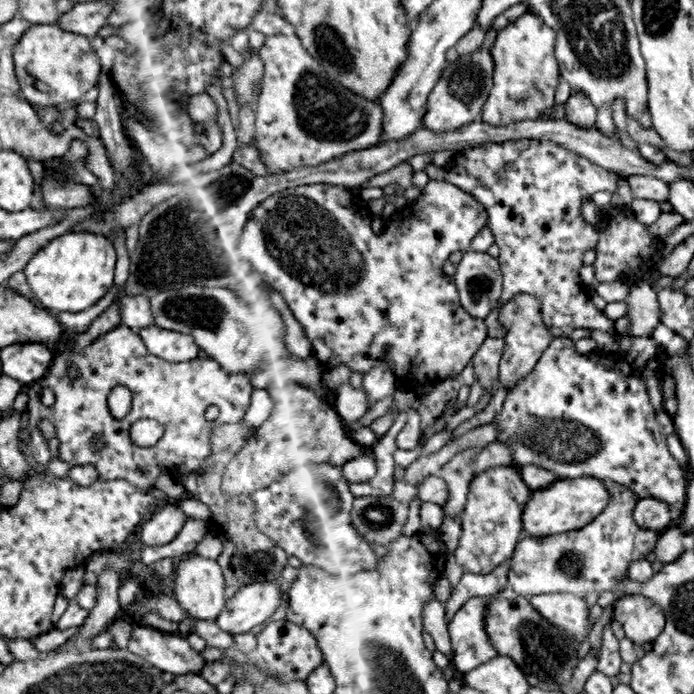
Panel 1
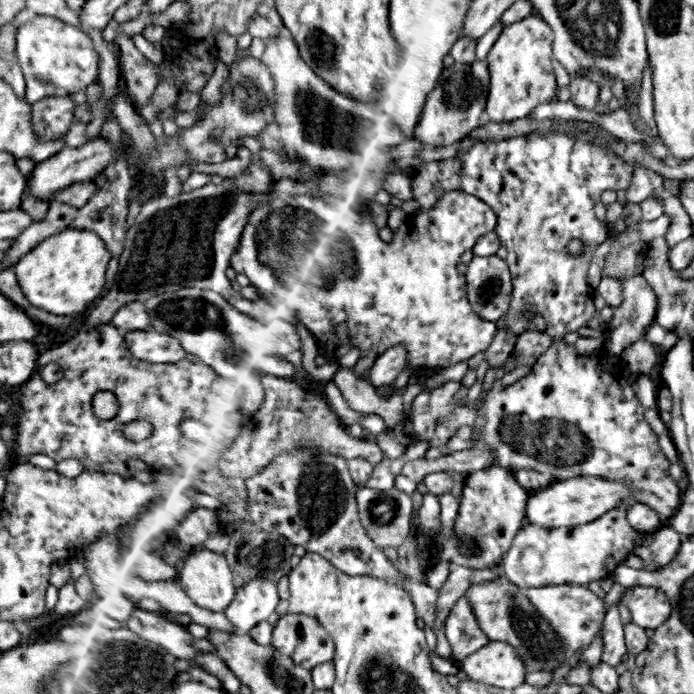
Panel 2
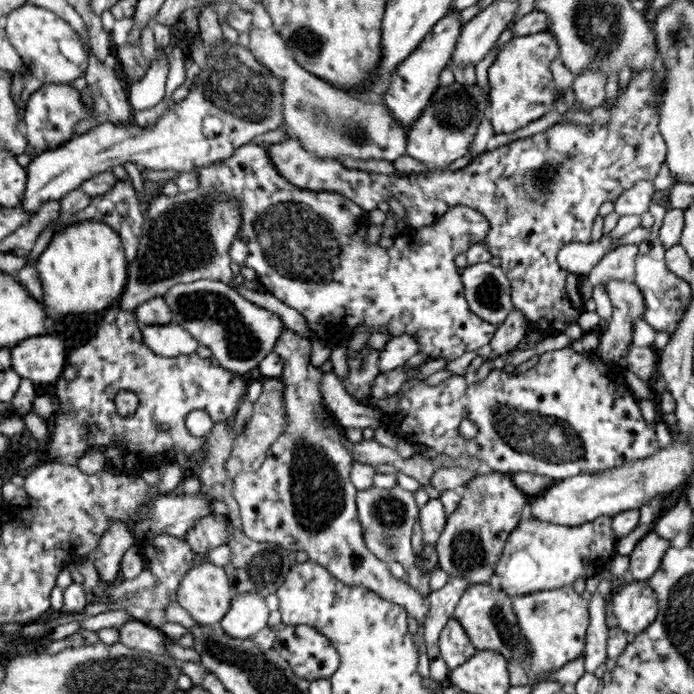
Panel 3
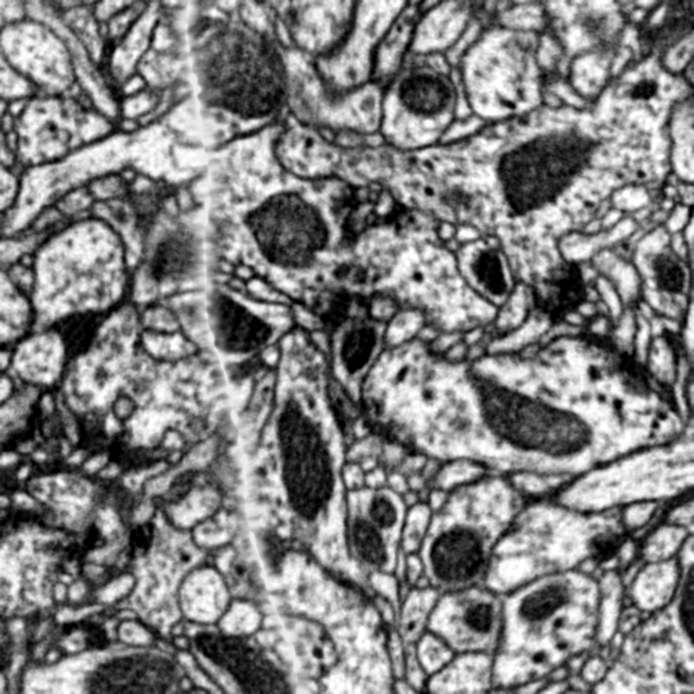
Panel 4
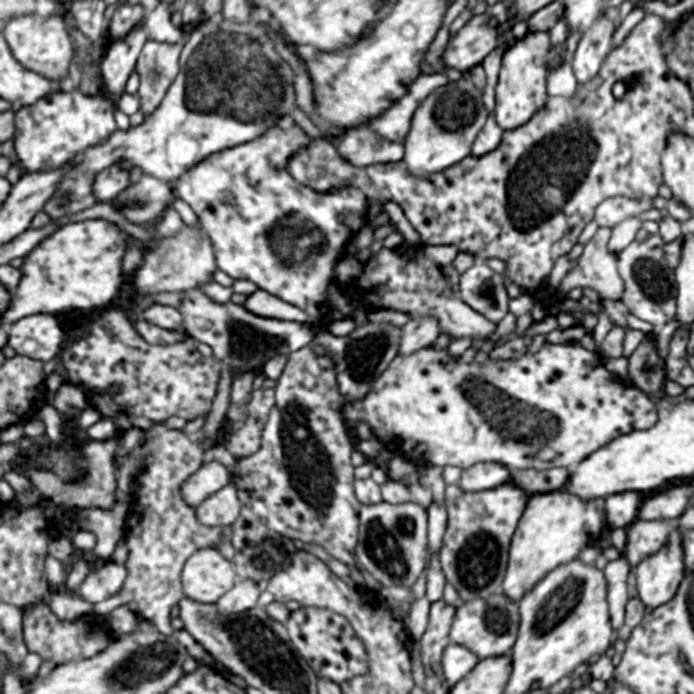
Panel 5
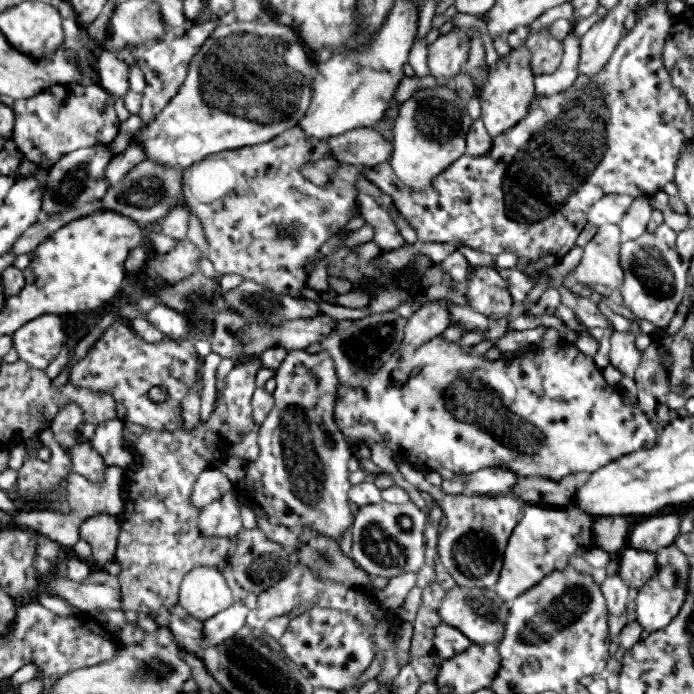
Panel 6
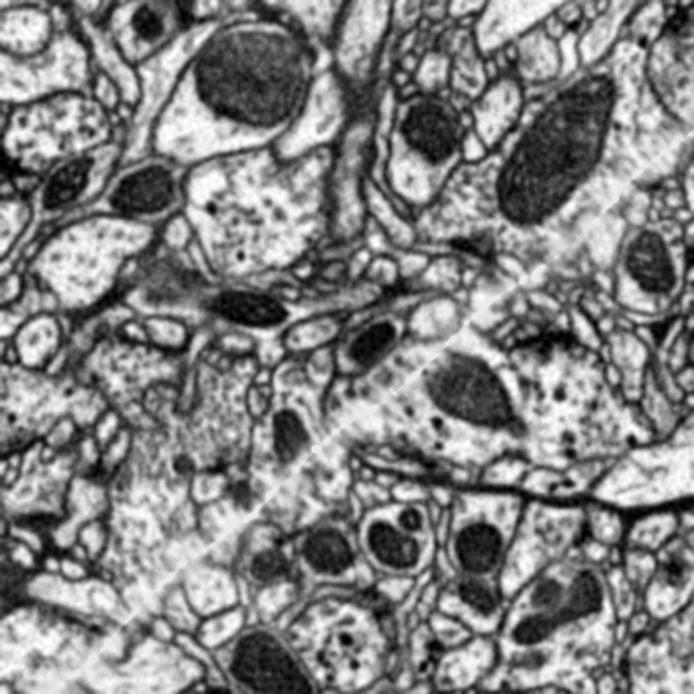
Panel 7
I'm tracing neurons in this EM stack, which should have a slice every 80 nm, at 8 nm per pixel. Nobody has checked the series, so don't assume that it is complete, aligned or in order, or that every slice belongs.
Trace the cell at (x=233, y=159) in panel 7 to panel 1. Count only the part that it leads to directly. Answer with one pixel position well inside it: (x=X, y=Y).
(x=362, y=297)

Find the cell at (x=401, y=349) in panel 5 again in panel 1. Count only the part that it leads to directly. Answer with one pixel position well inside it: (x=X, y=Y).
(x=378, y=382)

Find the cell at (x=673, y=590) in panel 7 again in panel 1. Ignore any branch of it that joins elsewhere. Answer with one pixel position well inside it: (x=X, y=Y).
(x=642, y=620)

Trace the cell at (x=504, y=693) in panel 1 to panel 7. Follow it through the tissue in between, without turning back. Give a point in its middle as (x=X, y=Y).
(x=459, y=668)

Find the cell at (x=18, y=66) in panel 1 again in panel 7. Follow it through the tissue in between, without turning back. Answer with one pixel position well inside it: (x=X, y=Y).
(x=26, y=31)

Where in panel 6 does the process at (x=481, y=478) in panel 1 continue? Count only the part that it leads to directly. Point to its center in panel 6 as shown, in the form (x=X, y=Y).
(x=472, y=536)

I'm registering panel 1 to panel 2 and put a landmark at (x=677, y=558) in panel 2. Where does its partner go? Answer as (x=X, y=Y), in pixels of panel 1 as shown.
(x=674, y=560)

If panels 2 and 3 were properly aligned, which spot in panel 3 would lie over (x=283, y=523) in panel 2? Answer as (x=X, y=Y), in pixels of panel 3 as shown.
(x=279, y=529)

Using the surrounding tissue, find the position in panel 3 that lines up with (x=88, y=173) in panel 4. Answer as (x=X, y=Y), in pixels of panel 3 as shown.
(x=92, y=166)

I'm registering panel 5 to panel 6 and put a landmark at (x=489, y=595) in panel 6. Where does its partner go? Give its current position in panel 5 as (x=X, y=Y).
(x=492, y=603)

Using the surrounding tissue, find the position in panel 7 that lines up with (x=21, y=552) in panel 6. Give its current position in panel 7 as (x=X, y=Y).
(x=16, y=557)

